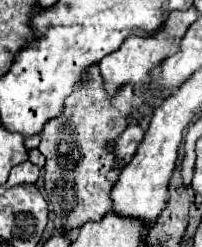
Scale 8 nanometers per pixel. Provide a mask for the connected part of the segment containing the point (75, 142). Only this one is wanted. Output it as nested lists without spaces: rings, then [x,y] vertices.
[[[90,65],[84,77],[76,83],[72,95],[66,97],[62,115],[46,123],[38,151],[46,157],[46,193],[52,211],[72,215],[62,217],[62,227],[72,231],[82,227],[86,221],[100,219],[112,209],[112,183],[108,181],[108,171],[114,165],[114,155],[106,149],[106,143],[116,139],[130,125],[132,103],[134,89],[130,83],[110,97],[104,89],[98,65]]]

